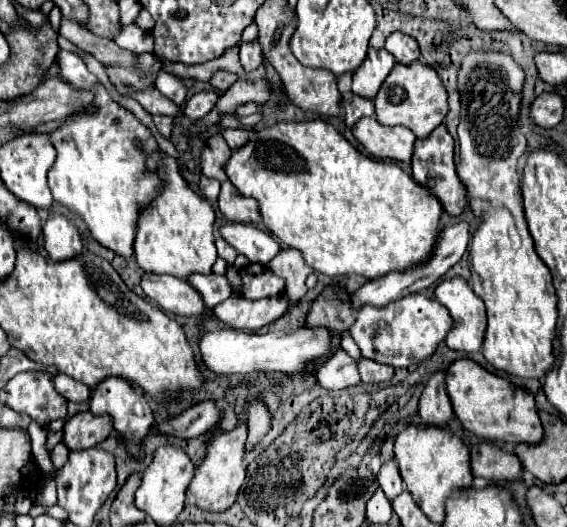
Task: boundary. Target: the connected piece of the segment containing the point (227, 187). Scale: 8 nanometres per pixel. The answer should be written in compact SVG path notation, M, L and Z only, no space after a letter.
M222 182L222 190L220 190L220 212L224 214L224 218L228 218L230 222L252 222L252 224L260 224L260 208L258 202L252 198L242 196L232 182Z

